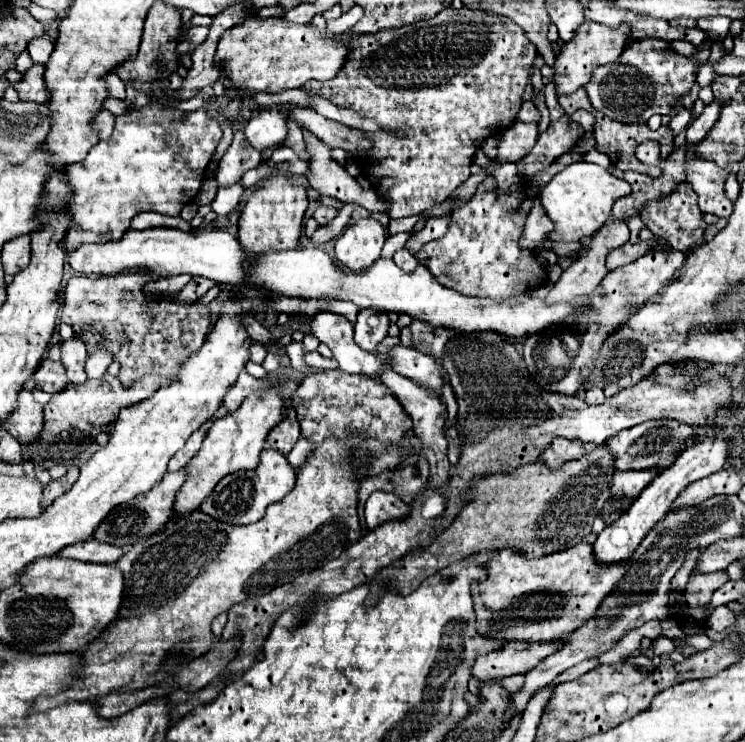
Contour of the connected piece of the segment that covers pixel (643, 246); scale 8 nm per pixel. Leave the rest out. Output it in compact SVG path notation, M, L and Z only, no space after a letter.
M639 242L639 244L625 244L625 246L619 246L615 250L611 250L607 254L607 270L615 270L615 268L621 268L637 258L641 258L645 252L649 252L651 246L657 246L657 242Z

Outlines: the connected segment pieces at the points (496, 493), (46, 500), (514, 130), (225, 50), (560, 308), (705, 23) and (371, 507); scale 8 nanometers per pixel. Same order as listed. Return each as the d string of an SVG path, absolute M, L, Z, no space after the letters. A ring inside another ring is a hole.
M601 444L601 446L595 446L595 450L591 454L585 454L579 460L567 462L561 470L549 470L541 462L535 462L535 464L521 466L521 468L513 470L511 474L493 474L489 478L481 478L481 480L477 480L475 486L471 486L471 492L475 494L475 498L467 506L463 506L463 510L453 520L453 524L445 532L441 532L431 542L431 546L425 548L423 552L419 552L415 556L407 556L401 566L397 566L397 568L391 566L391 568L385 568L381 574L377 574L379 576L377 586L389 586L391 590L397 590L397 594L409 594L425 578L437 574L445 566L451 566L459 558L467 558L467 556L473 556L475 552L483 552L483 550L513 548L519 554L525 554L525 558L541 558L543 554L553 554L553 552L567 550L569 546L577 546L591 532L595 516L601 512L603 504L611 496L613 472L615 472L613 458L607 452L607 446Z
M61 478L61 480L53 480L49 486L45 486L43 488L43 510L47 508L47 506L51 506L61 494L65 494L73 484L69 484L71 482L71 478Z
M511 124L503 134L497 146L499 162L517 162L521 160L537 140L537 124Z
M245 18L241 26L227 30L219 42L215 52L215 68L229 74L235 88L243 90L245 94L257 94L257 92L283 92L291 88L301 88L307 80L331 80L347 58L347 44L339 42L335 36L321 32L317 34L317 28L313 24L291 24L285 18Z
M319 248L309 250L287 250L287 252L267 252L251 266L249 280L271 292L305 298L305 300L349 300L359 308L379 308L393 314L409 314L411 318L425 320L431 326L449 326L461 332L493 330L511 338L527 338L551 324L563 322L571 316L579 316L587 304L589 296L581 296L575 304L553 304L547 306L543 300L529 296L525 304L507 304L505 300L491 300L479 296L465 296L457 290L441 286L431 278L425 266L417 266L413 274L405 274L391 258L379 258L365 272L351 272L337 268L331 256Z
M717 16L717 18L699 18L697 20L697 28L705 30L707 34L715 34L715 36L721 36L721 34L727 34L729 32L729 18L723 18L723 16Z
M373 492L369 500L365 502L365 522L367 528L373 530L381 522L391 522L393 518L407 518L409 516L409 506L401 502L395 494L387 492Z

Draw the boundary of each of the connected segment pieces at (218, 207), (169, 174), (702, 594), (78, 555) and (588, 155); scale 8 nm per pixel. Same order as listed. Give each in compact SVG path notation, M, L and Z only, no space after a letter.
M239 182L235 186L229 186L229 188L219 188L215 200L211 202L211 210L217 216L229 216L237 208L239 200L243 198L243 194L245 194L245 190L241 188Z
M155 102L141 110L129 110L115 118L115 130L109 140L101 140L89 150L87 158L65 170L67 184L75 188L71 204L71 228L63 246L79 248L87 242L119 240L135 214L153 210L167 216L179 216L183 206L197 196L207 164L223 136L223 116L209 118L205 110L181 112L161 108Z
M693 572L689 582L687 582L687 588L683 592L685 596L685 602L687 606L691 608L707 608L709 602L711 602L711 596L717 588L721 588L725 582L729 580L727 572L713 572L713 574L701 574L701 572Z
M85 540L73 546L67 546L57 556L81 560L81 562L93 562L93 564L115 564L121 558L121 548L109 546L103 542L95 542L95 540Z
M589 150L589 152L585 152L585 154L583 154L583 160L603 166L603 168L609 168L609 156L605 156L605 154L597 152L597 150Z

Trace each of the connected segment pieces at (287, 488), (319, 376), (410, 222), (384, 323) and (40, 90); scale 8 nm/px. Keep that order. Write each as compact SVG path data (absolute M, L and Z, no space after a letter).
M267 448L261 452L261 462L255 470L239 470L225 476L209 494L209 498L201 504L201 510L225 524L235 526L253 524L263 518L265 508L271 502L279 502L281 498L285 498L285 494L289 494L293 486L295 486L295 468L287 462L287 458L281 452Z
M343 370L309 374L293 392L293 406L299 422L303 418L303 438L315 444L321 444L321 440L333 434L341 434L341 430L357 430L361 438L375 438L387 446L401 446L405 432L413 428L413 422L409 422L397 398L393 398L377 378L373 380L367 374L345 374Z
M419 214L417 216L405 217L400 219L391 219L387 227L391 235L400 232L411 232L411 229L415 226L418 221L427 221L427 216Z
M361 310L355 322L355 342L367 352L375 352L377 344L387 336L389 316L385 312Z
M33 66L31 70L25 72L23 80L13 84L13 88L19 92L19 100L21 102L37 102L37 104L45 104L49 100L49 94L45 90L45 82L43 82L43 66Z

